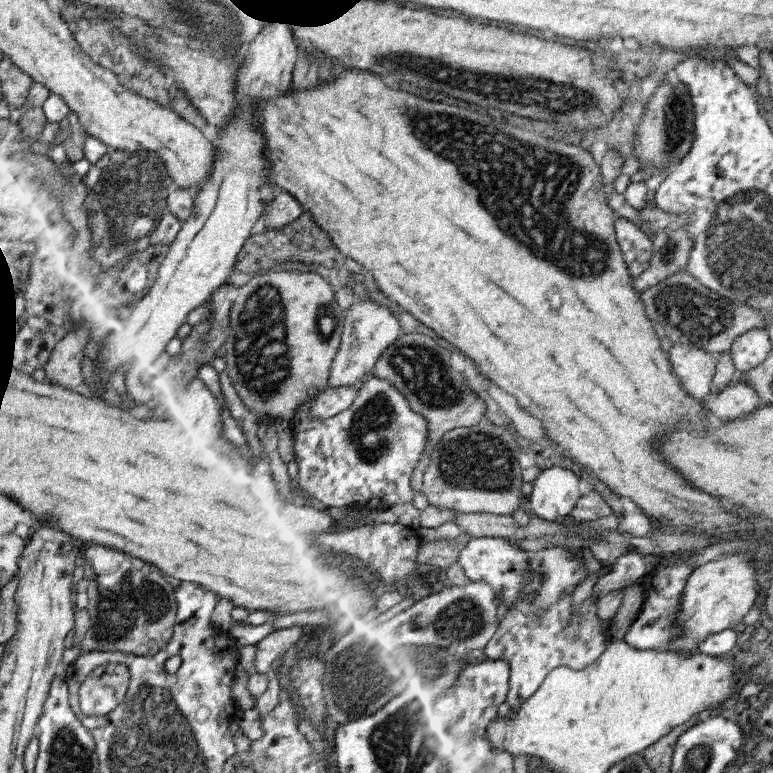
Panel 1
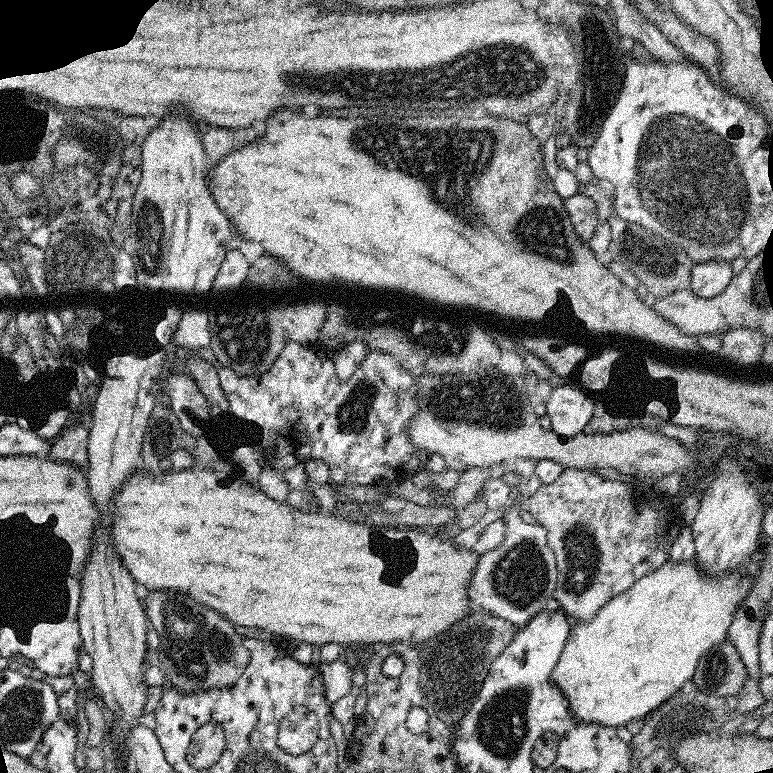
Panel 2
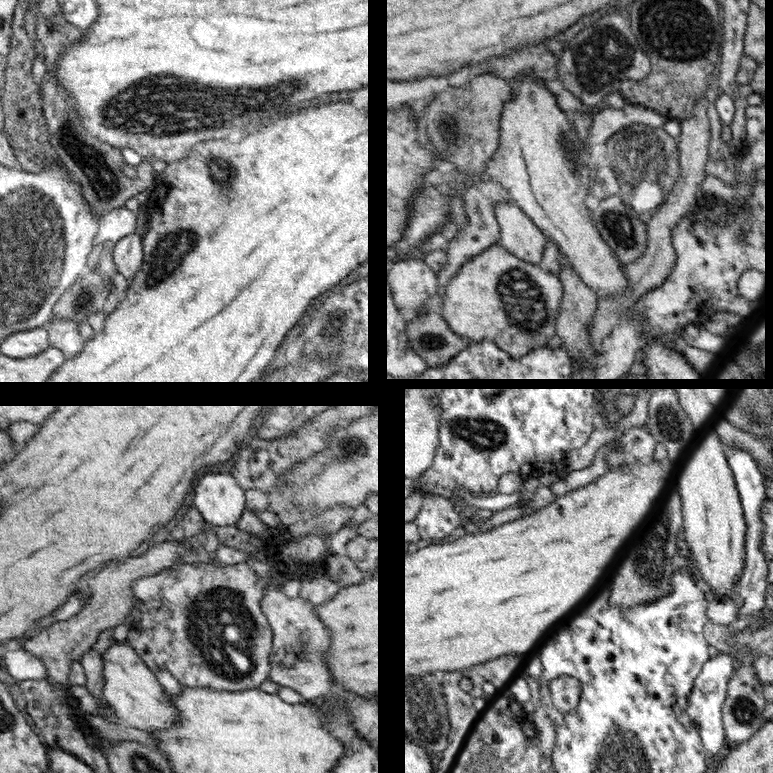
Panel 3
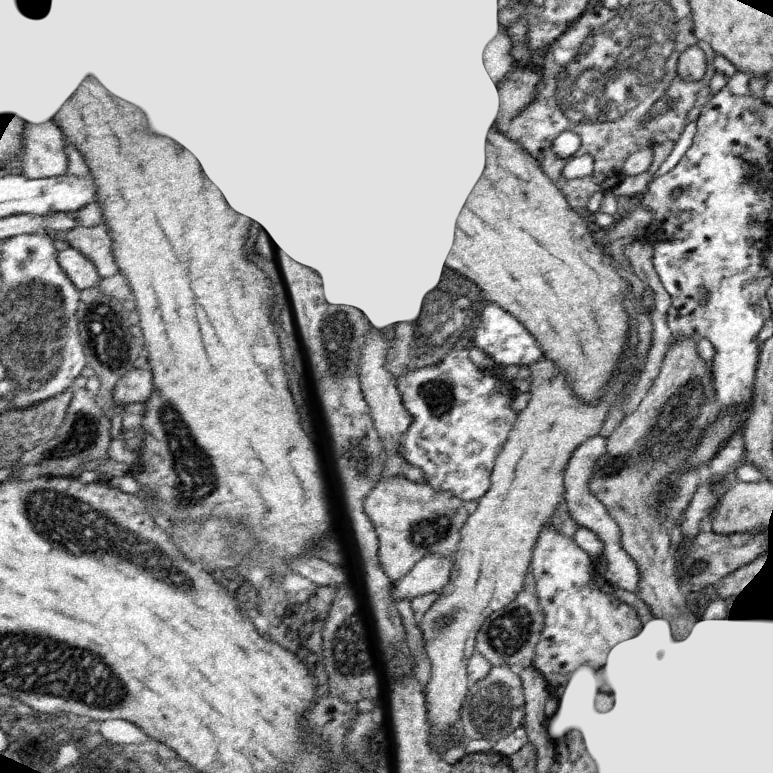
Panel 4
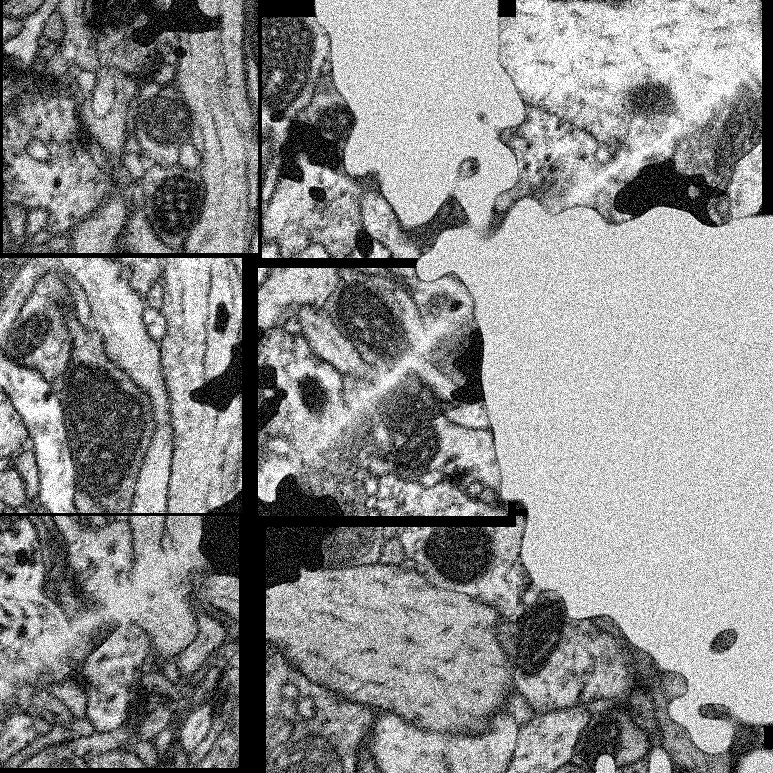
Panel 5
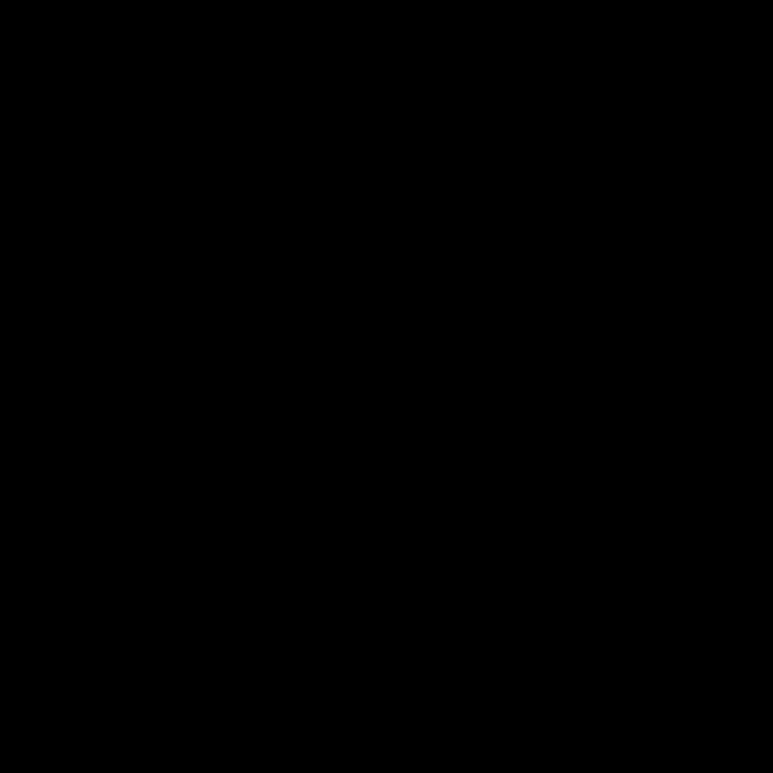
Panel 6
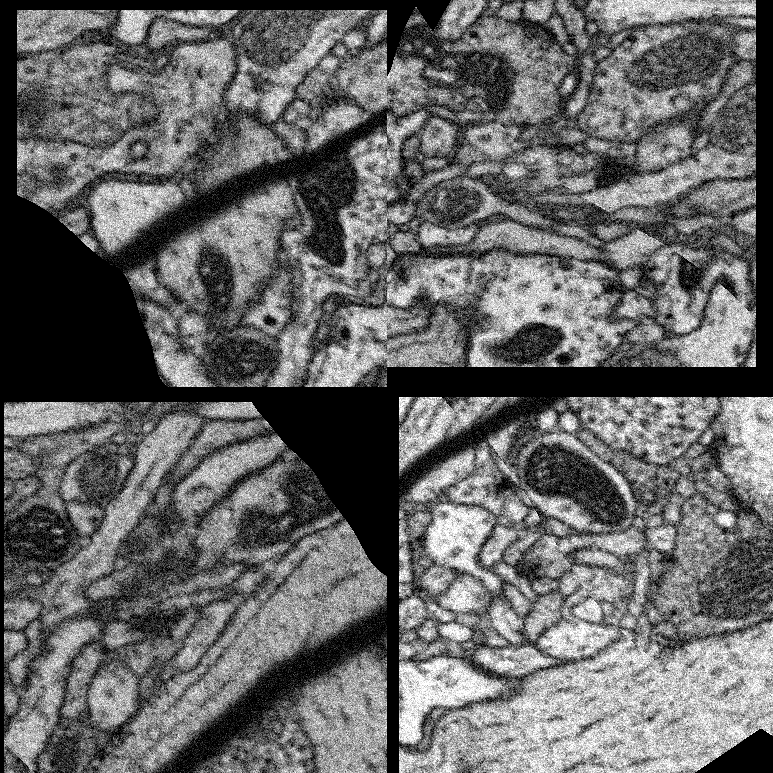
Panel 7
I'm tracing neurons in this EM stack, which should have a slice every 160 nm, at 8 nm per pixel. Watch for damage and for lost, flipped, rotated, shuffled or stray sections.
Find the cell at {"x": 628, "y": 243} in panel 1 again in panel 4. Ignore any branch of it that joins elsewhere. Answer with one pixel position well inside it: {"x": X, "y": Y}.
{"x": 137, "y": 387}

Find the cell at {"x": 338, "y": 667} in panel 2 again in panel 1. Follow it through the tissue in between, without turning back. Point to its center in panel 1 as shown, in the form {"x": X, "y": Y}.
{"x": 269, "y": 649}

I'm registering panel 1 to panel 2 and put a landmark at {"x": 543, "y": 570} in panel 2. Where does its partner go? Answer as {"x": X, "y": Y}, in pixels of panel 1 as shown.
{"x": 492, "y": 626}

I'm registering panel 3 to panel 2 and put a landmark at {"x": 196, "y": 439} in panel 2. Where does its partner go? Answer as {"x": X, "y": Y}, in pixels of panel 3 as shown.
{"x": 628, "y": 425}

